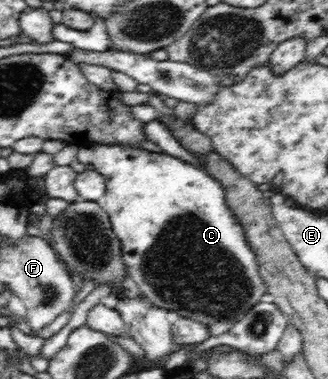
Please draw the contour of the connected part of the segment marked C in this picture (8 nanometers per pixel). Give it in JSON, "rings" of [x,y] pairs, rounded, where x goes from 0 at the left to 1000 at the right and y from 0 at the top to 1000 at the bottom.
{"rings":[[[290,380],[238,396],[235,425],[280,435],[320,475],[320,512],[302,525],[329,565],[341,607],[366,631],[384,723],[421,752],[430,778],[463,802],[622,855],[662,887],[738,842],[814,768],[790,723],[777,668],[744,631],[744,599],[723,586],[686,528],[677,485],[546,417],[454,404],[424,388]]]}

